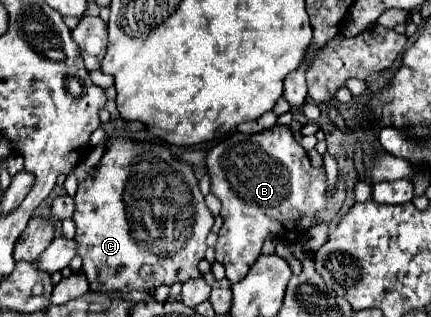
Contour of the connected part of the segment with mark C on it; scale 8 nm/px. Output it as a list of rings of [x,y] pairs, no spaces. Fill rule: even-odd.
[[[113,138],[113,140],[111,140],[111,142],[109,142],[109,146],[107,146],[107,152],[105,152],[105,154],[103,154],[103,158],[101,158],[101,162],[99,162],[99,166],[97,166],[97,168],[95,168],[95,170],[93,170],[93,174],[91,174],[91,176],[89,176],[89,178],[87,178],[87,180],[85,180],[85,182],[81,182],[81,184],[79,184],[79,188],[77,188],[77,194],[75,194],[75,214],[73,214],[73,222],[75,222],[75,226],[77,226],[77,234],[75,234],[75,242],[77,242],[77,246],[79,246],[79,248],[77,248],[77,254],[79,254],[79,256],[81,256],[81,258],[83,258],[83,274],[85,274],[85,276],[87,276],[87,280],[89,280],[89,288],[91,288],[91,290],[95,290],[95,292],[129,292],[129,290],[139,290],[139,292],[149,292],[149,294],[151,294],[151,292],[153,292],[153,290],[155,290],[155,288],[159,288],[159,286],[161,286],[161,284],[167,284],[167,286],[171,286],[171,284],[175,284],[175,282],[181,282],[181,284],[183,284],[183,282],[185,282],[185,280],[191,280],[191,278],[197,278],[197,276],[201,276],[201,272],[199,272],[199,268],[197,268],[197,264],[199,264],[199,262],[201,262],[201,260],[203,260],[203,258],[205,258],[205,250],[207,250],[207,244],[205,244],[205,240],[207,240],[207,234],[209,234],[209,232],[211,232],[211,226],[213,226],[213,214],[211,214],[211,212],[209,212],[209,208],[207,208],[207,206],[205,206],[205,200],[203,200],[203,194],[201,194],[201,192],[199,192],[199,186],[197,186],[197,178],[195,178],[195,174],[193,174],[193,170],[191,170],[191,166],[189,166],[189,164],[187,164],[187,162],[181,162],[181,164],[179,164],[179,162],[177,162],[177,160],[175,160],[175,158],[173,158],[173,156],[171,156],[171,154],[169,154],[169,150],[167,150],[167,148],[165,148],[165,146],[159,146],[159,144],[153,144],[153,146],[147,146],[147,144],[137,144],[137,142],[127,142],[127,140],[123,140],[123,138]],[[141,200],[145,200],[145,202],[147,202],[147,204],[149,204],[149,212],[151,212],[151,218],[145,218],[145,210],[139,210],[139,202],[141,202]]]

